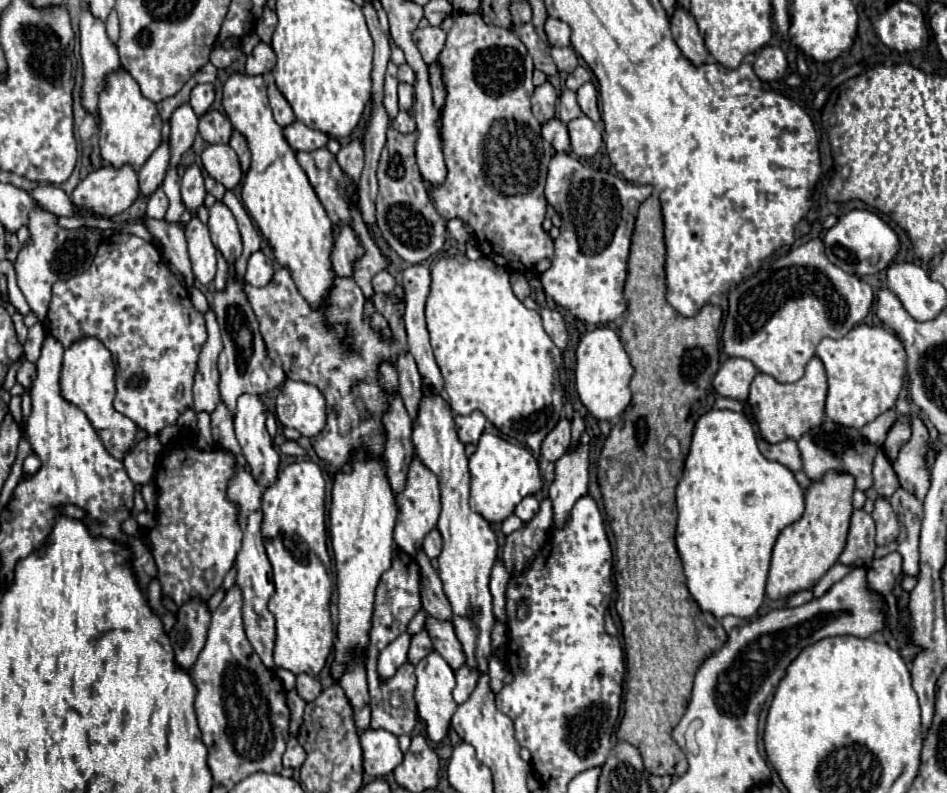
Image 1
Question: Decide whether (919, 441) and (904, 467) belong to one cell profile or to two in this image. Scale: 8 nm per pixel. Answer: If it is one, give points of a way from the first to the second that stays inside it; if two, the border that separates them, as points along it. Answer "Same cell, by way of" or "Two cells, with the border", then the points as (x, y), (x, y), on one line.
Same cell, by way of (912, 454)

